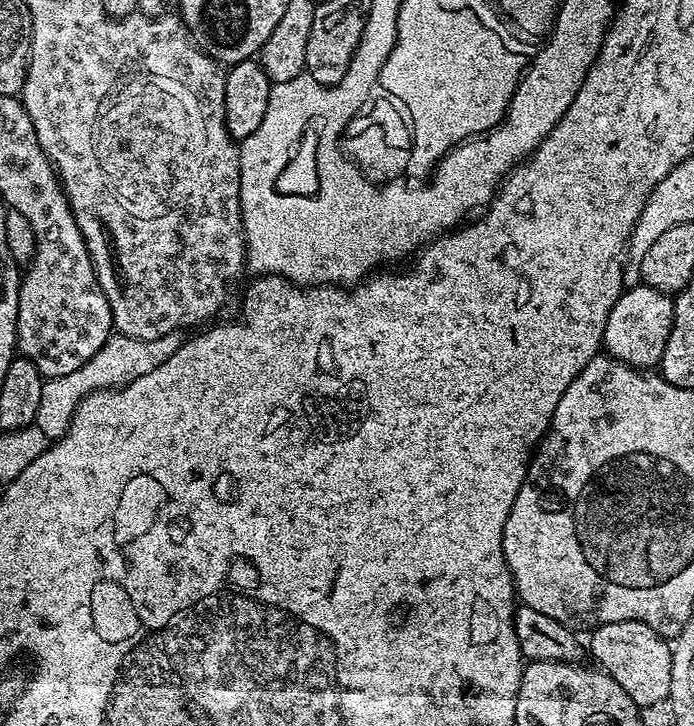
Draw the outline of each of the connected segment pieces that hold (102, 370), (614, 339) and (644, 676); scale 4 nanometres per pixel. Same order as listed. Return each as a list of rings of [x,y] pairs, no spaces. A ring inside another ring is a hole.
[[[113,334],[100,350],[84,366],[61,377],[45,379],[42,386],[44,400],[80,401],[92,392],[101,392],[103,388],[122,388],[134,382],[134,378],[142,378],[142,374],[150,374],[154,366],[162,366],[170,354],[180,349],[182,343],[179,335],[163,336],[157,340],[135,340],[129,336]]]
[[[637,286],[621,292],[618,302],[614,302],[614,310],[606,318],[603,347],[607,355],[630,368],[655,369],[666,350],[675,309],[673,297],[658,289]]]
[[[627,620],[600,624],[591,629],[586,648],[595,663],[630,694],[637,708],[647,710],[655,704],[665,703],[670,694],[670,666],[672,665],[672,644],[659,636],[646,622]]]

